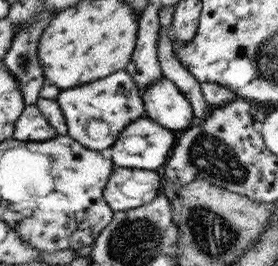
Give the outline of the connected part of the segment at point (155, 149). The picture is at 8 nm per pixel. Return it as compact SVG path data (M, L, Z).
M142 116L126 127L118 144L113 144L112 159L116 167L158 170L173 152L174 142L174 131Z

